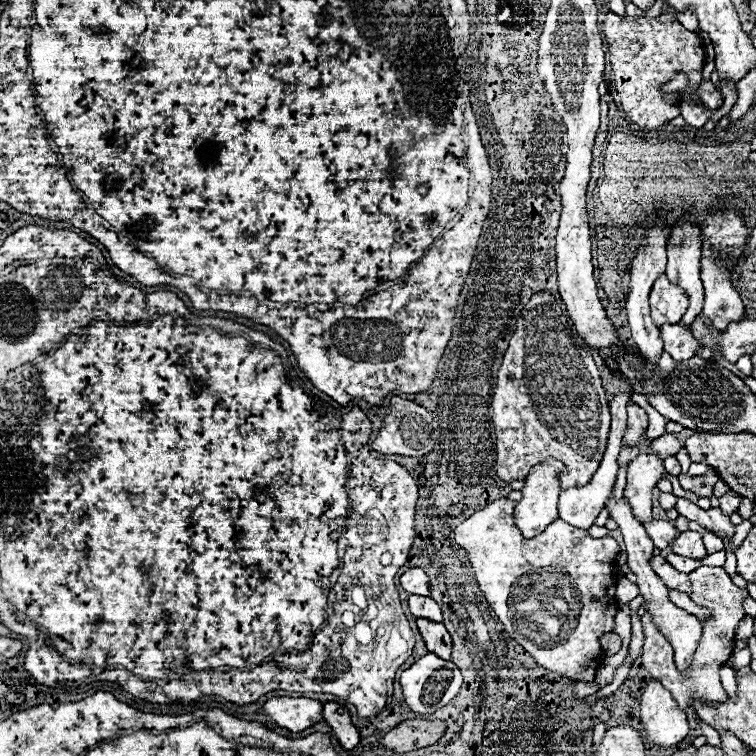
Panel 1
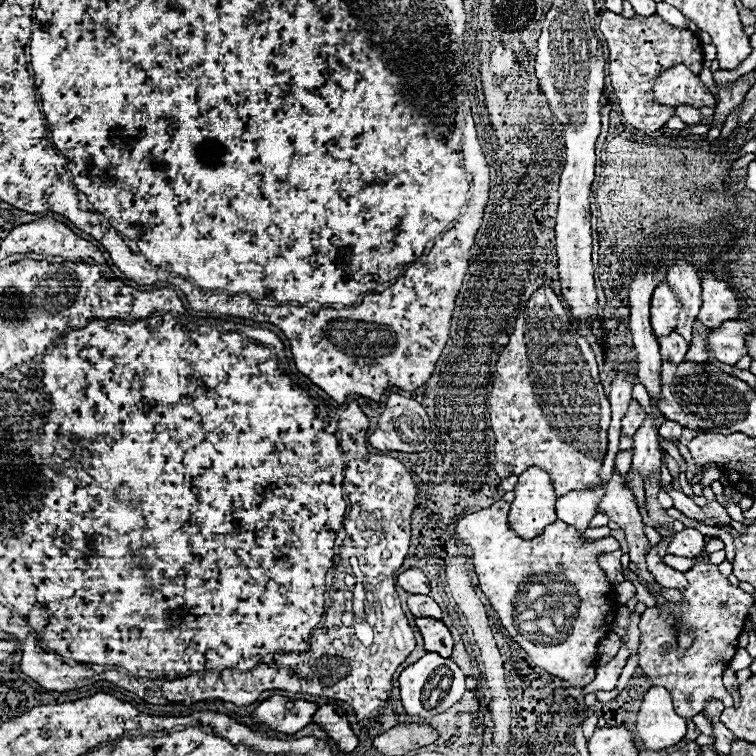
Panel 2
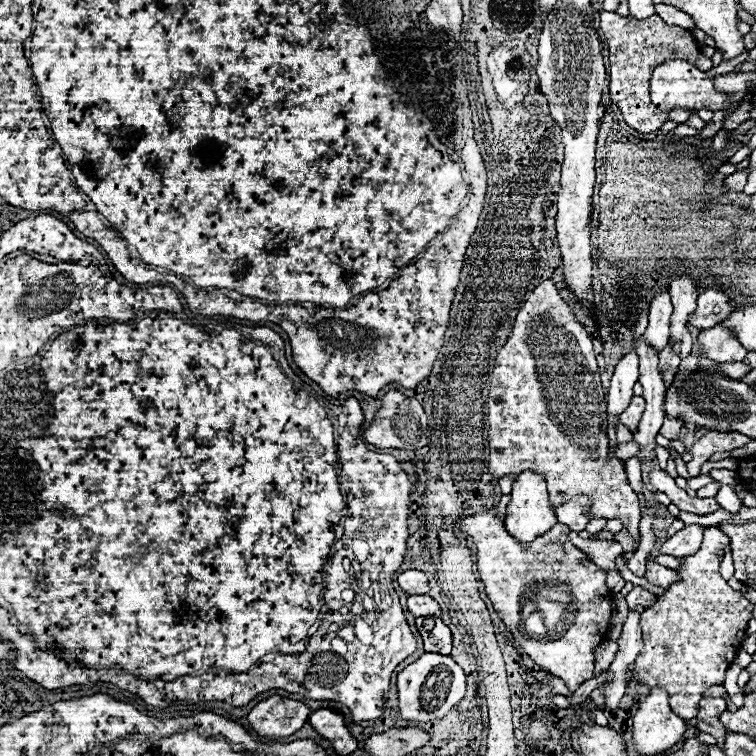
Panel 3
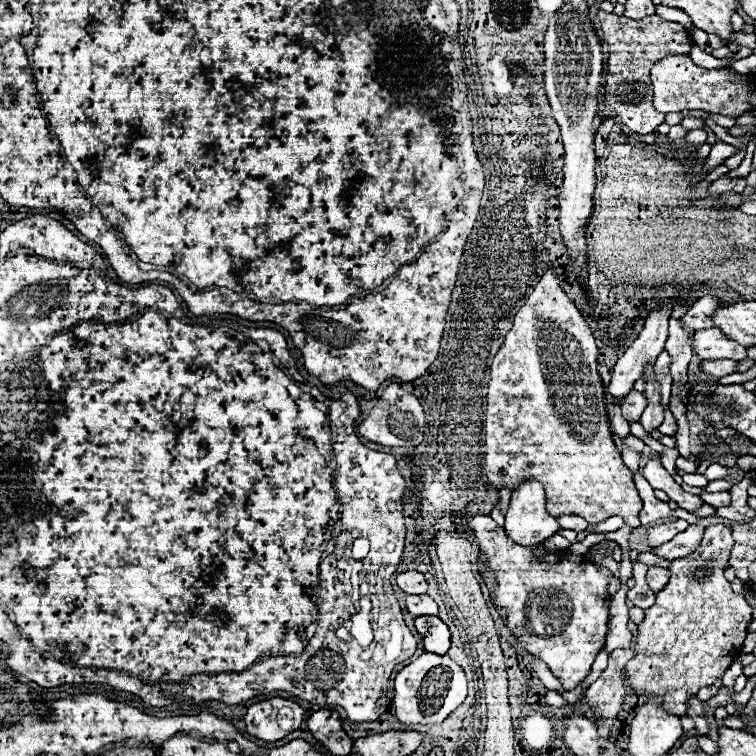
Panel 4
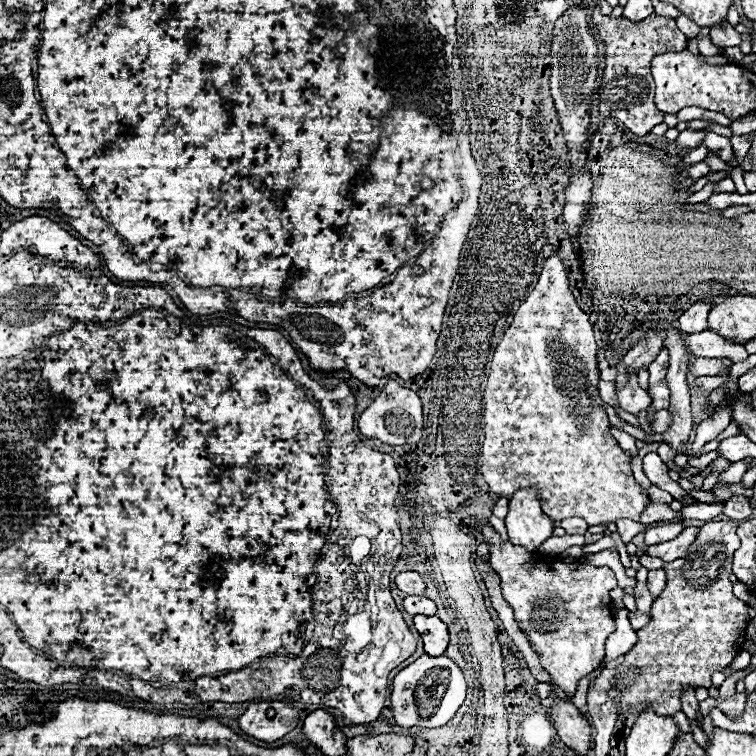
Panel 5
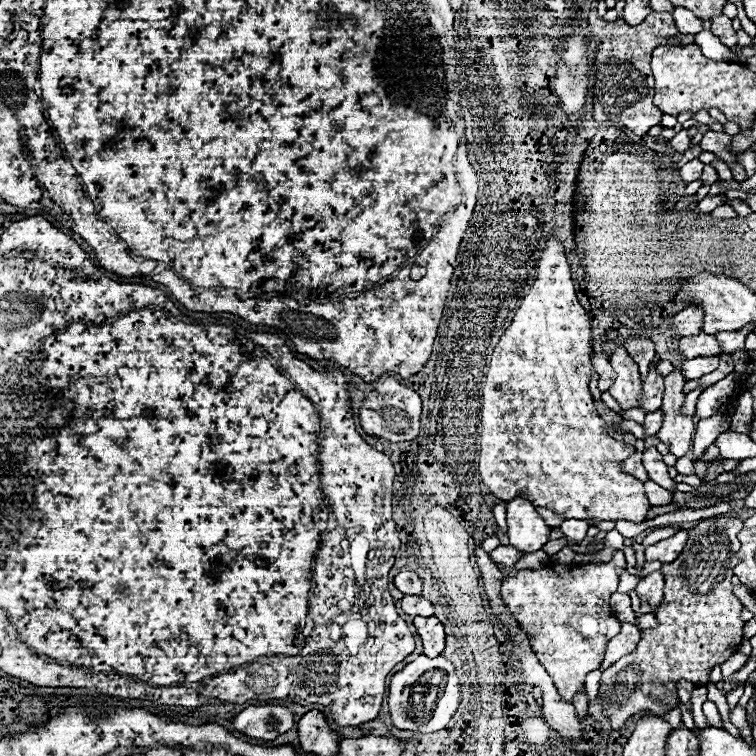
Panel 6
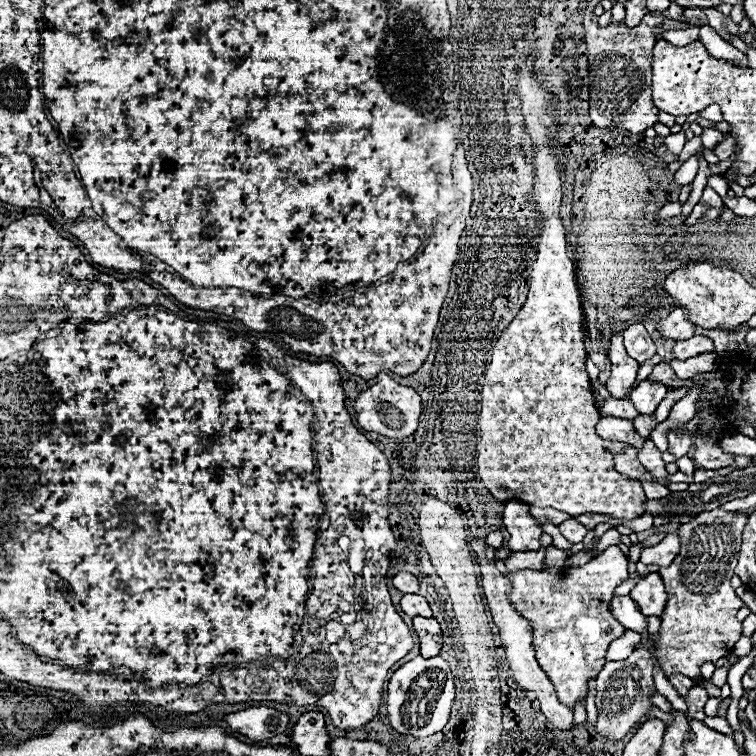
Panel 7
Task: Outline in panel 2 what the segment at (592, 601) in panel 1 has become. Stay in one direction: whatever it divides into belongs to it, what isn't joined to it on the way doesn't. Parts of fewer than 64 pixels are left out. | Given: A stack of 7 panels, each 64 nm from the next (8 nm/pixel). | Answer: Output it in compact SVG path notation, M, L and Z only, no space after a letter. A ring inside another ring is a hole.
M500 500L488 508L482 508L474 514L464 516L456 526L456 538L460 538L464 544L472 548L474 552L472 562L474 562L474 570L478 574L478 584L482 592L486 594L490 606L496 610L508 634L530 654L536 666L544 668L552 676L558 676L570 682L572 686L586 686L594 680L592 666L596 664L596 646L598 646L598 640L612 630L612 620L614 620L612 608L616 606L614 588L610 586L606 572L598 566L598 556L618 550L620 544L612 536L600 538L600 540L582 538L580 530L572 528L570 524L564 524L562 520L556 520L554 524L544 528L542 536L532 540L522 540L506 520L500 520L500 518L508 518L508 510L510 510L510 504ZM528 594L538 594L538 608L544 608L546 612L544 618L536 618L536 612L528 610L528 608L534 608L534 600L528 602ZM552 618L556 618L556 628L570 628L568 638L562 638L562 634L556 634Z

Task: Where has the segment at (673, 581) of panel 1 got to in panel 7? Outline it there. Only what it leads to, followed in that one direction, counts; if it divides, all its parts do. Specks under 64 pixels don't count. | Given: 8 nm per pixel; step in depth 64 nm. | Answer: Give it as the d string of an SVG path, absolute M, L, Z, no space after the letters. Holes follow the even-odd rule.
M654 572L642 578L630 592L630 598L642 608L644 616L660 616L666 602L666 592L660 574Z

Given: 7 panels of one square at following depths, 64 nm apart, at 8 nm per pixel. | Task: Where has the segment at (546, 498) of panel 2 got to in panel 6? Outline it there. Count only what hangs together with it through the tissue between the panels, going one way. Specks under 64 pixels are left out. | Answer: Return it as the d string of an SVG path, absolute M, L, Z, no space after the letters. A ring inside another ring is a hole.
M516 496L514 500L508 502L508 536L510 536L510 544L514 548L520 548L522 552L536 552L548 541L551 528L545 524L544 518L538 514L536 506L522 496Z

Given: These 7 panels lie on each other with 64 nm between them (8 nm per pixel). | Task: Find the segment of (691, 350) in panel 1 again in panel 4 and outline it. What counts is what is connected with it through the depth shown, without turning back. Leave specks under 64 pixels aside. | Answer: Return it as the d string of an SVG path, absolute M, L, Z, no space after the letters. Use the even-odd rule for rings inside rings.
M664 350L658 358L656 358L656 364L654 364L654 374L656 374L656 380L664 380L664 376L668 374L668 366L672 364L672 358L670 358L670 354Z

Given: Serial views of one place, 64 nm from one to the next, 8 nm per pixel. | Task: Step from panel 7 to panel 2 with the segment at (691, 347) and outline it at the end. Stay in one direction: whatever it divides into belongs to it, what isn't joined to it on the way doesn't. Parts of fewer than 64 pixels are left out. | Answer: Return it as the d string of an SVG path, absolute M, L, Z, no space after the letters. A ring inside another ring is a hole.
M730 320L708 334L708 346L716 360L726 364L736 364L740 356L746 354L746 336L750 336L754 326L748 320Z

